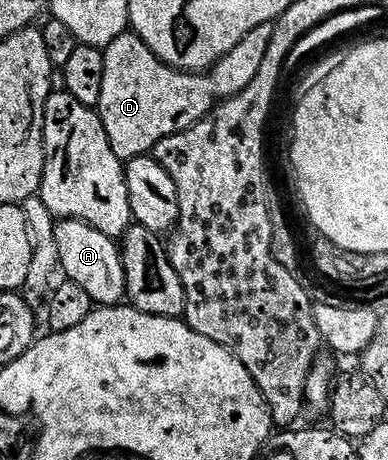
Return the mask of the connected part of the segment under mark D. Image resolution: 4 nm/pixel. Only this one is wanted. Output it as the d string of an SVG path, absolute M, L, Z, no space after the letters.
M264 28L254 29L215 64L206 77L181 73L160 62L135 33L122 34L109 47L103 48L104 80L98 114L116 156L121 161L129 161L155 152L163 139L187 131L192 124L205 118L213 110L215 99L228 101L249 90L255 84L252 82L256 74L265 66L260 60L265 38Z

